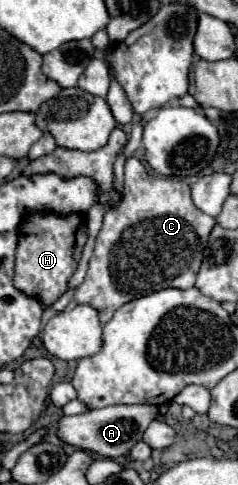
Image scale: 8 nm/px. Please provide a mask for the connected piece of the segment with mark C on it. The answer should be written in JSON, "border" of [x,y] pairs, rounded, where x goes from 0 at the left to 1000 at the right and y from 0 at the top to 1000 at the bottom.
{"border":[[[550,322],[525,334],[525,392],[508,404],[508,416],[492,429],[450,433],[433,470],[408,487],[391,528],[374,536],[366,569],[349,586],[315,598],[307,619],[290,623],[282,639],[374,627],[408,635],[424,664],[458,664],[475,643],[508,635],[517,627],[618,610],[634,602],[685,598],[685,594],[803,594],[819,590],[819,569],[836,561],[845,536],[853,536],[853,511],[870,503],[870,487],[903,462],[903,449],[845,437],[811,412],[803,412],[803,388],[769,371],[710,371],[710,367],[660,367],[609,355],[609,342],[584,334],[584,326]]]}

